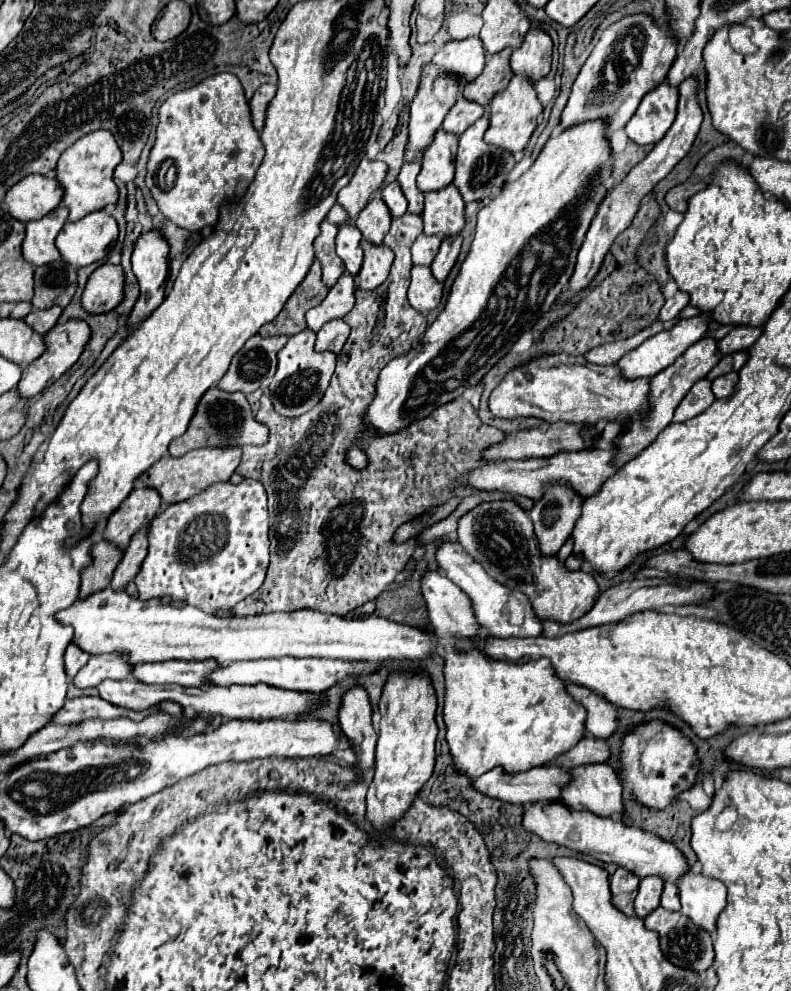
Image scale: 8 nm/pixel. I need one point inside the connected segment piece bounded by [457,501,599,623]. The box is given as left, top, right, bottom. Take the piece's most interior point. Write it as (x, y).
(499, 535)

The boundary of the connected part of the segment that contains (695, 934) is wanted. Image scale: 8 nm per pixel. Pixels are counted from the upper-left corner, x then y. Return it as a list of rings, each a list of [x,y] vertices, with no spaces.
[[[657,907],[649,917],[643,919],[645,927],[651,931],[659,933],[659,947],[663,951],[663,955],[677,967],[681,969],[691,969],[697,973],[707,971],[713,965],[715,953],[713,953],[713,939],[707,931],[701,931],[701,927],[693,927],[693,923],[689,923],[689,919],[685,919],[685,915],[681,915],[679,911],[667,911],[663,907]]]

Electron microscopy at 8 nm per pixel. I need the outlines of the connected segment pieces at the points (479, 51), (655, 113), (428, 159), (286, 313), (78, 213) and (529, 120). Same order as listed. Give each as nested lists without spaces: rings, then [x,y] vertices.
[[[477,35],[461,41],[449,41],[433,57],[433,63],[445,67],[449,73],[465,75],[467,81],[473,81],[485,67],[485,49]]]
[[[661,83],[643,97],[637,113],[625,125],[625,133],[637,145],[655,145],[665,137],[677,113],[677,89]]]
[[[441,127],[437,129],[435,139],[429,143],[427,151],[423,151],[423,167],[417,175],[417,187],[423,193],[443,189],[453,181],[457,143],[457,135],[441,131]]]
[[[315,259],[309,273],[305,275],[305,279],[301,281],[301,285],[295,289],[295,293],[289,297],[289,301],[285,303],[283,311],[277,315],[277,319],[265,327],[261,327],[259,335],[261,337],[271,337],[271,335],[295,335],[299,331],[303,331],[307,327],[305,323],[305,313],[319,305],[325,295],[327,295],[327,287],[321,281],[321,263]]]
[[[105,129],[81,137],[67,151],[63,151],[57,165],[57,179],[65,187],[63,203],[69,207],[69,221],[79,221],[81,217],[93,211],[101,211],[107,205],[117,203],[119,191],[113,181],[113,171],[119,163],[121,163],[121,149],[115,143],[113,135]]]
[[[513,75],[511,83],[489,101],[489,109],[491,109],[491,125],[485,133],[485,143],[493,143],[493,145],[499,145],[511,153],[519,153],[519,151],[523,151],[531,133],[535,131],[537,117],[541,115],[543,105],[539,103],[535,85],[529,81],[529,77]]]

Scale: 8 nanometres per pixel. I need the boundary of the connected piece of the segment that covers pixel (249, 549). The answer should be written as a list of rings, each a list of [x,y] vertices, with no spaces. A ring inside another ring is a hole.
[[[243,479],[239,485],[213,483],[203,495],[165,507],[149,529],[149,553],[135,577],[139,597],[171,597],[173,601],[185,601],[213,615],[217,611],[233,609],[247,595],[255,593],[265,579],[269,567],[269,513],[265,487],[255,479]]]

